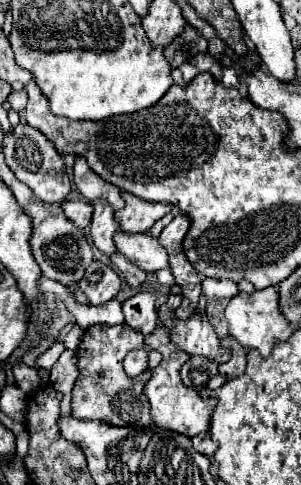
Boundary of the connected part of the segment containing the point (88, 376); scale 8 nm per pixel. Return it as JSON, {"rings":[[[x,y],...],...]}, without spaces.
{"rings":[[[94,324],[84,330],[84,336],[78,344],[76,358],[78,358],[78,370],[80,376],[74,382],[72,388],[72,414],[80,420],[100,420],[108,422],[112,426],[150,426],[150,404],[144,396],[144,384],[152,376],[152,368],[160,362],[160,354],[150,350],[150,370],[142,372],[136,378],[130,378],[124,372],[122,360],[124,356],[134,348],[146,348],[144,336],[140,332],[128,328],[126,324],[118,326],[106,326],[106,324]]]}

